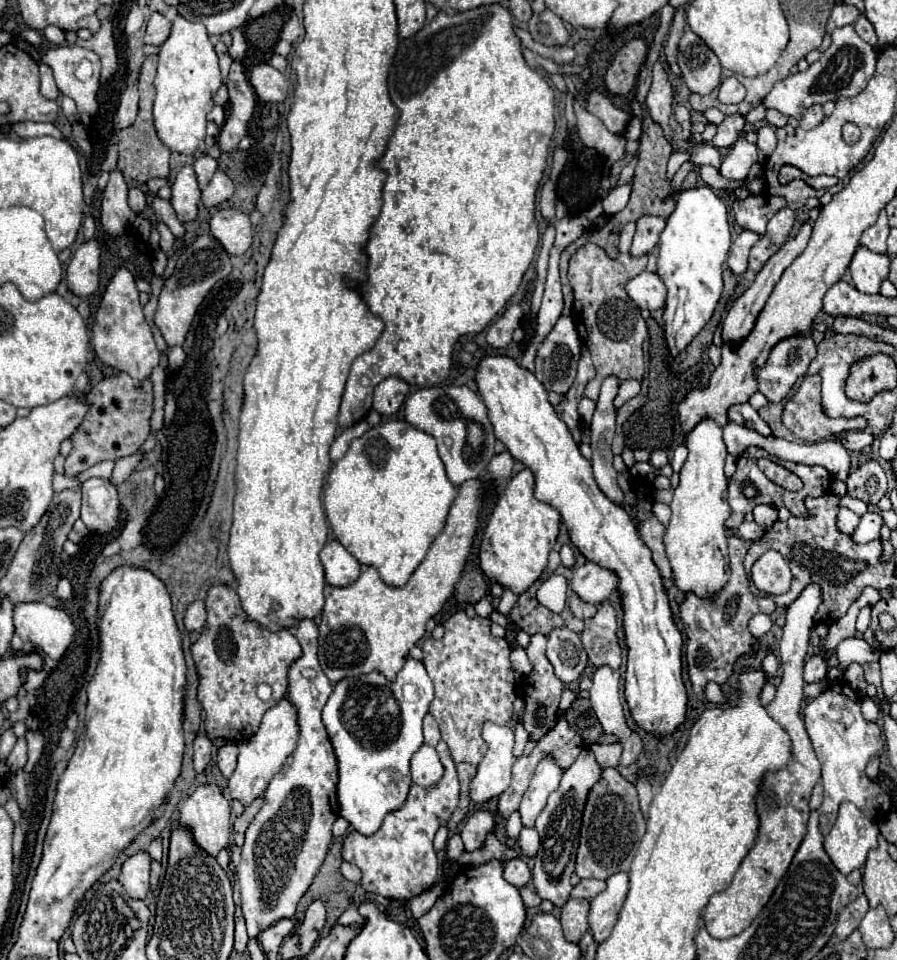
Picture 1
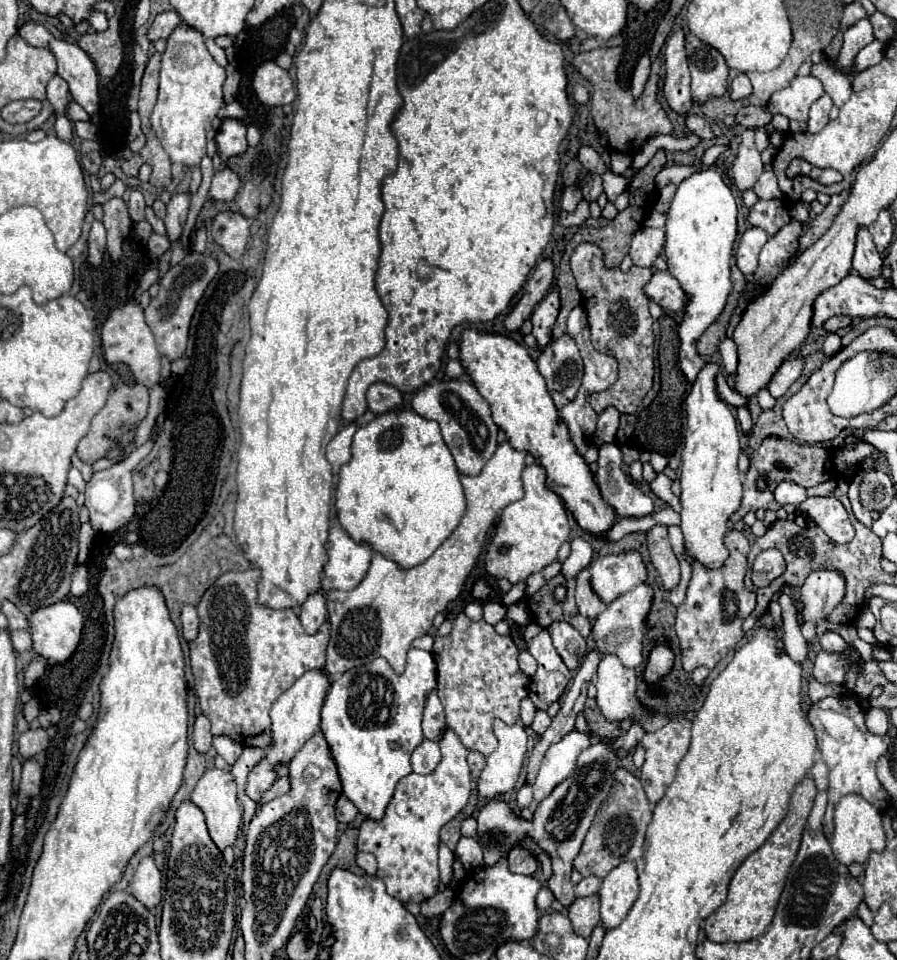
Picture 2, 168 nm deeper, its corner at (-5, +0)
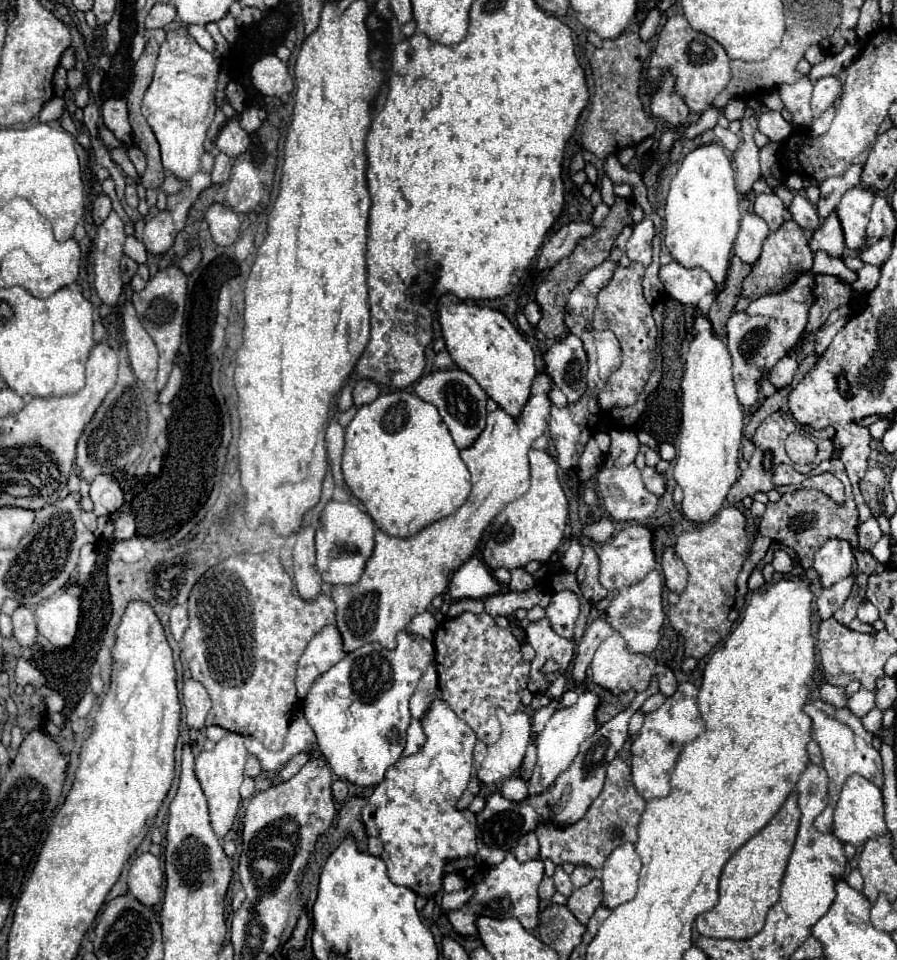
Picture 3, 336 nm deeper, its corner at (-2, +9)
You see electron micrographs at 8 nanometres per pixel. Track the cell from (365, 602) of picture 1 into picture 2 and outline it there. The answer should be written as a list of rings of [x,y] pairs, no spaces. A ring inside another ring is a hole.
[[[502,442],[478,476],[462,476],[466,512],[458,528],[426,562],[416,568],[400,570],[382,554],[374,554],[368,574],[356,588],[348,592],[330,590],[326,594],[330,642],[324,668],[332,678],[344,674],[350,668],[366,666],[376,658],[386,658],[394,672],[404,672],[406,652],[412,648],[412,642],[424,636],[432,628],[434,616],[446,610],[446,606],[464,590],[466,578],[470,576],[486,542],[488,528],[500,510],[524,496],[520,480],[524,458],[526,452],[514,450],[508,442]]]

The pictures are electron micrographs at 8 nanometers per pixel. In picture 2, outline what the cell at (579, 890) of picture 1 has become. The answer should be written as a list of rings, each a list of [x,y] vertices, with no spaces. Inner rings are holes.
[[[586,876],[580,880],[580,884],[576,886],[576,896],[582,898],[582,896],[592,896],[592,894],[598,894],[602,886],[602,880],[596,878],[596,876]]]

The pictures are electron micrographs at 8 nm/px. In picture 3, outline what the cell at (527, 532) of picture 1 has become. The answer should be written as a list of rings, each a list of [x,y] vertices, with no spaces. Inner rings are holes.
[[[537,449],[529,451],[529,461],[531,461],[531,489],[513,503],[509,503],[489,527],[489,537],[483,549],[483,561],[491,569],[503,567],[511,571],[517,567],[525,567],[529,561],[545,563],[565,537],[569,503],[557,477],[557,463],[547,451]]]

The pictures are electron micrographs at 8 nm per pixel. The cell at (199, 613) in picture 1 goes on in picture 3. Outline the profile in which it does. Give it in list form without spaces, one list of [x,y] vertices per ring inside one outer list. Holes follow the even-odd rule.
[[[175,605],[171,609],[171,615],[169,615],[169,631],[171,631],[171,635],[173,635],[175,641],[181,641],[187,625],[189,625],[187,609],[183,605]]]

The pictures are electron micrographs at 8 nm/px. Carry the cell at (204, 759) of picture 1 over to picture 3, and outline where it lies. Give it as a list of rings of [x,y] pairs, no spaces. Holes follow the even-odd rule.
[[[193,677],[183,681],[183,705],[187,711],[187,723],[193,729],[203,729],[205,717],[211,709],[211,699],[207,695],[207,689],[195,681]]]

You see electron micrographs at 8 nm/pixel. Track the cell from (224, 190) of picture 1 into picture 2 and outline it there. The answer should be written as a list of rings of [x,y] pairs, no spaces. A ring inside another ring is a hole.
[[[224,168],[224,170],[214,174],[208,196],[212,200],[226,200],[226,202],[230,202],[238,194],[238,188],[240,188],[240,178],[230,168]]]

